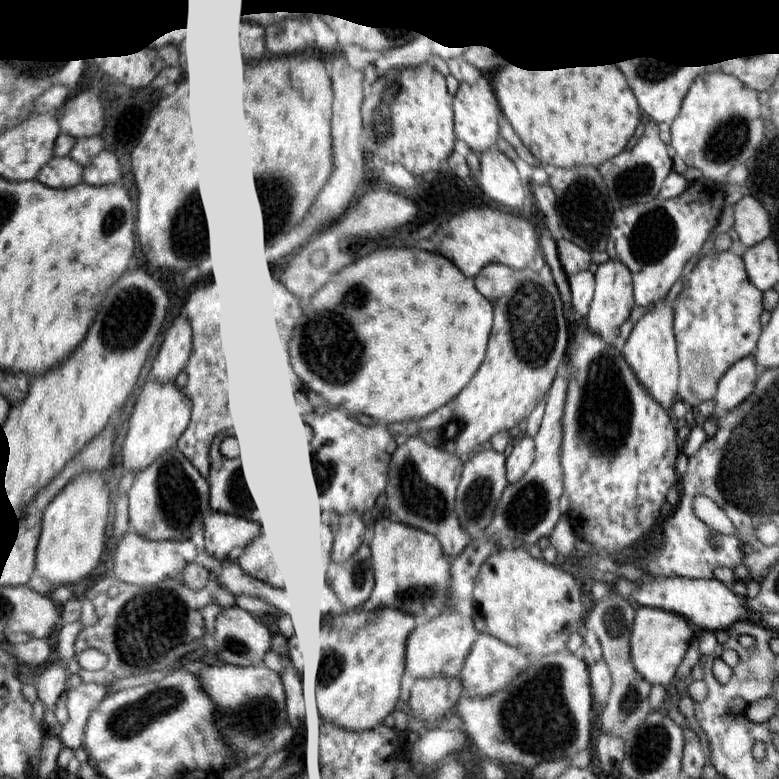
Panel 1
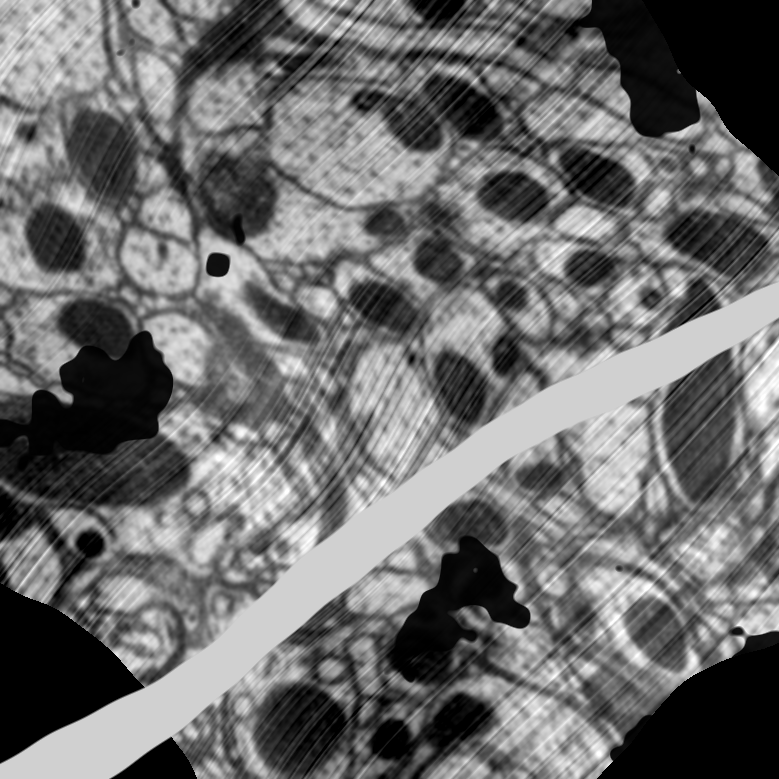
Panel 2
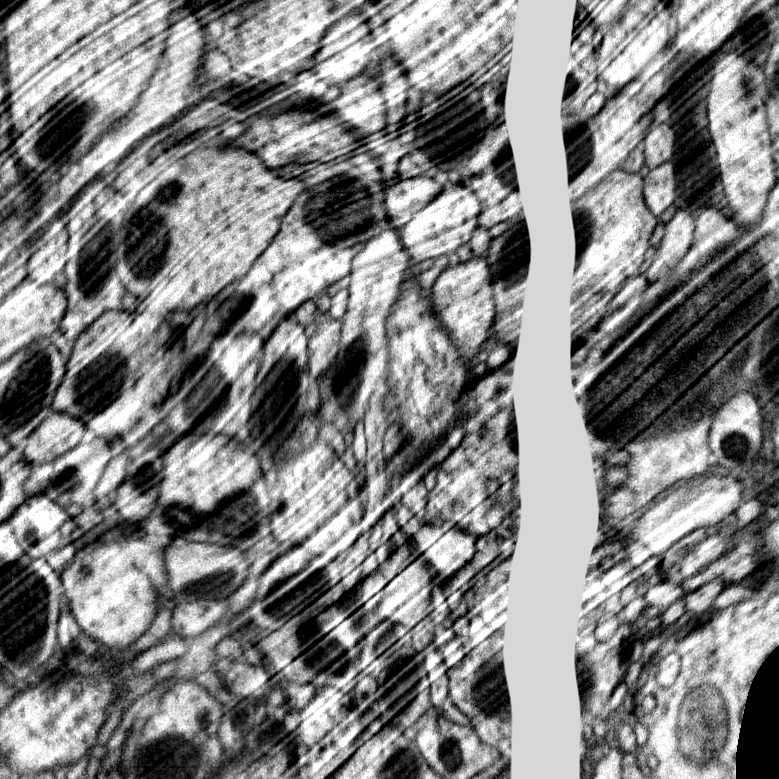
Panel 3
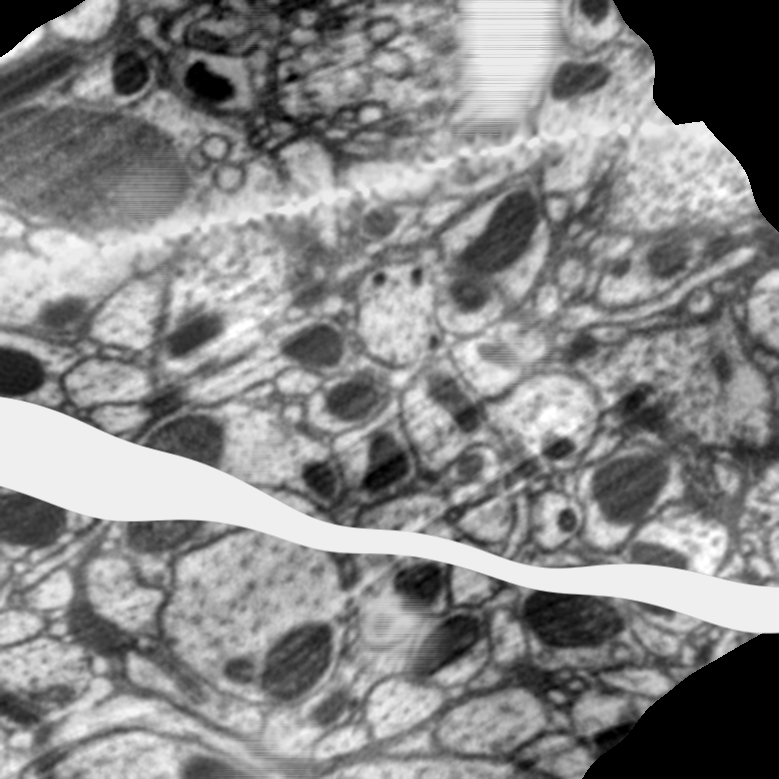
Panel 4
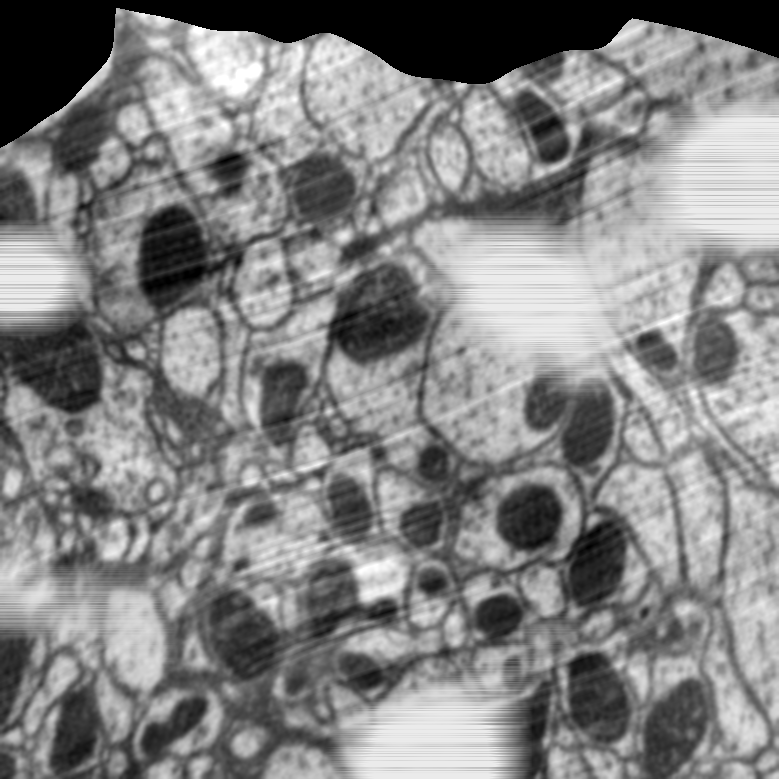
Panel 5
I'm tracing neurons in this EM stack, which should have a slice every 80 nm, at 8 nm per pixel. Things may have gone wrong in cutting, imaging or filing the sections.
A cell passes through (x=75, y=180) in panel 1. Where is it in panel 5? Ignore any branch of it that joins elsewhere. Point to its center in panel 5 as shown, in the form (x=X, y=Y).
(x=768, y=299)

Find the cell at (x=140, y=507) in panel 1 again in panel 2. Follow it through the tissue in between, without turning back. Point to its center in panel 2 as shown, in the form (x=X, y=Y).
(x=606, y=176)

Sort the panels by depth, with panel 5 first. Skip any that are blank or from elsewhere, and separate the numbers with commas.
5, 2, 3, 4, 1

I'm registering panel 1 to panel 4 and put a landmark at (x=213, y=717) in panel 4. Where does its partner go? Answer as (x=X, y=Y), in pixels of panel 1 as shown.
(x=318, y=252)

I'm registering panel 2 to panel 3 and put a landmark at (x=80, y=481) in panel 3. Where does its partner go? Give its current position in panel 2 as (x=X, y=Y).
(x=576, y=266)

